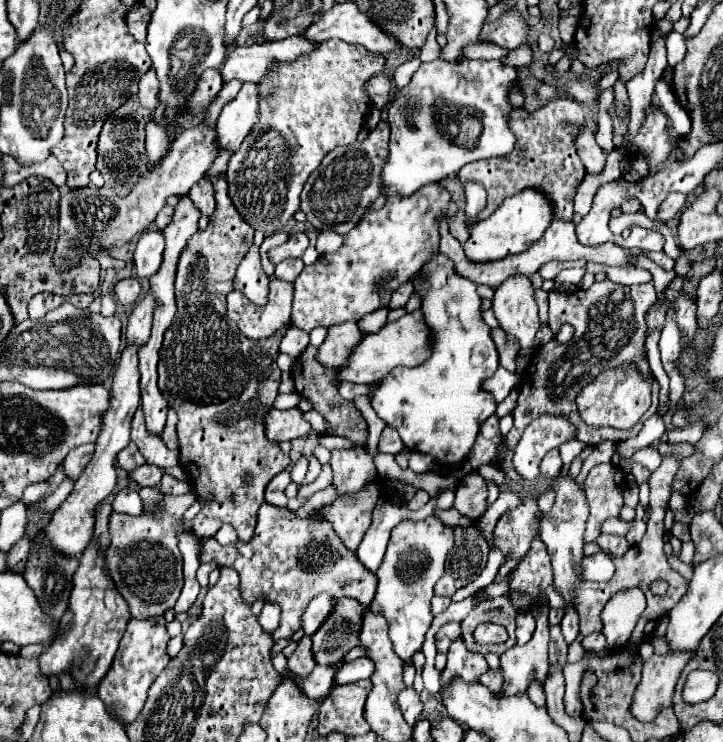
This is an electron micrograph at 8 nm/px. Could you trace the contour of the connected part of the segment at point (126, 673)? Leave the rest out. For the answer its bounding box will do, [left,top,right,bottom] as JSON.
[96,617,170,723]

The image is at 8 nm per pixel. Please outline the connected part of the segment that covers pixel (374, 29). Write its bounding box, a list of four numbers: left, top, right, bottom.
[304,1,400,55]

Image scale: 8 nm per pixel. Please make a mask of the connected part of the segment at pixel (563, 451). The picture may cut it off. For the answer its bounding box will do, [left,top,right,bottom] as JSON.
[558,439,588,475]

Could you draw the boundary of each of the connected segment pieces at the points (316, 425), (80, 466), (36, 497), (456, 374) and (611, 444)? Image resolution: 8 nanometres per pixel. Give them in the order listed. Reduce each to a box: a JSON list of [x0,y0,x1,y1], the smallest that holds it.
[[306,411,328,435],[62,443,96,479],[24,481,48,503],[340,253,498,467],[578,439,616,483]]

